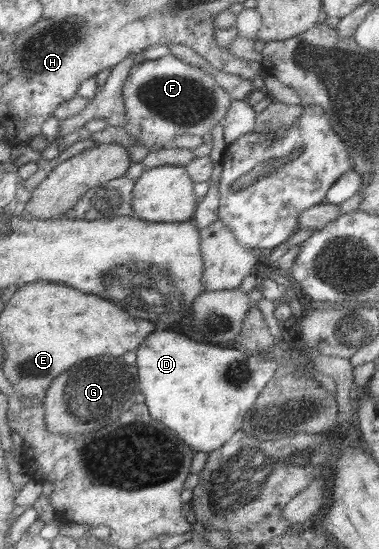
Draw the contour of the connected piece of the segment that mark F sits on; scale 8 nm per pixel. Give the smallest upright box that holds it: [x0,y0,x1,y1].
[123,53,233,152]

